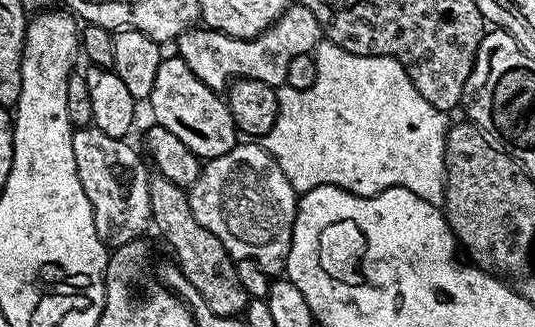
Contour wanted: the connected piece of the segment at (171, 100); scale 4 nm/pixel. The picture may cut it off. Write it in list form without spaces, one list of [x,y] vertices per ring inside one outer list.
[[[164,57],[163,63],[157,68],[157,80],[153,84],[149,105],[151,105],[151,114],[155,117],[152,119],[158,125],[169,128],[169,132],[173,132],[173,136],[179,137],[185,143],[185,148],[189,148],[201,160],[225,156],[225,152],[229,152],[237,144],[235,121],[229,112],[226,101],[213,88],[201,84],[201,80],[197,80],[197,76],[193,76],[189,64],[185,64],[185,60],[181,57]]]

